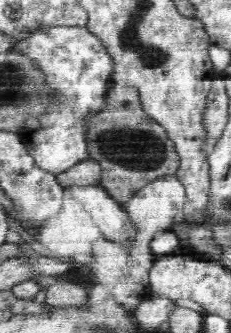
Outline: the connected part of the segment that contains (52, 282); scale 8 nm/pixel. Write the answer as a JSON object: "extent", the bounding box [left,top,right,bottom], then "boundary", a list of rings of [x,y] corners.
{"extent":[33,276,89,307],"boundary":[[[37,276],[33,280],[46,292],[44,302],[55,307],[89,306],[88,289],[85,284],[71,283],[59,276]]]}

